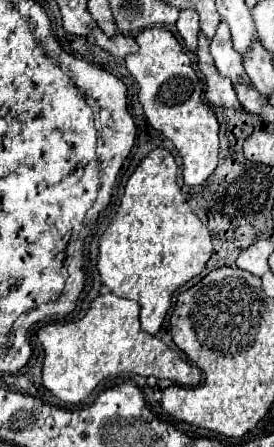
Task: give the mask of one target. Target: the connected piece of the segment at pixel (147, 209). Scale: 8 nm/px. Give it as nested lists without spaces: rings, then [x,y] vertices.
[[[155,149],[151,151],[141,165],[133,171],[125,185],[125,193],[119,205],[119,211],[115,213],[109,229],[105,235],[99,239],[99,261],[97,269],[103,279],[103,283],[117,295],[125,299],[135,299],[141,305],[141,325],[149,335],[157,335],[165,315],[171,307],[171,297],[173,293],[189,283],[193,277],[197,277],[203,269],[205,263],[209,261],[213,253],[211,245],[211,233],[207,225],[191,211],[187,201],[181,195],[181,189],[177,185],[177,163],[173,155],[167,149]]]

